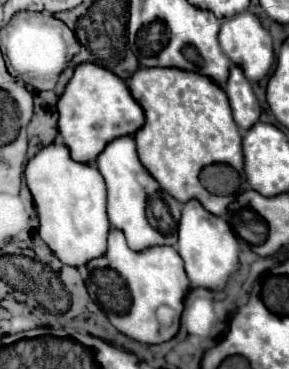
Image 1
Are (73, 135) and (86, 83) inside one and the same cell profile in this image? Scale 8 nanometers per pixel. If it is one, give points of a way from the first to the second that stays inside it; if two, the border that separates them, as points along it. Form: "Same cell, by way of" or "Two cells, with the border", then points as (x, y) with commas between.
Same cell, by way of (88, 109)

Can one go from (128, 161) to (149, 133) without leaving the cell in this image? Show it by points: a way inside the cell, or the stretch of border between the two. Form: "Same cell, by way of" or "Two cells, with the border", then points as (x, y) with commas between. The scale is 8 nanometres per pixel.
Two cells, with the border (133, 135), (133, 141), (136, 143), (140, 162), (160, 183), (161, 189)

